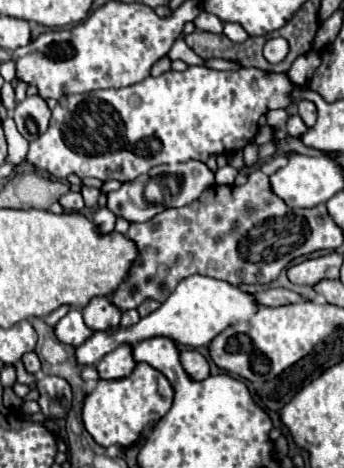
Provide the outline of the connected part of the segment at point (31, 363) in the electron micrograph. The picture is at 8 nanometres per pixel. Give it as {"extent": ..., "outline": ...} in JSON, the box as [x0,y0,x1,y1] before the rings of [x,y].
{"extent":[21,351,41,373],"outline":[[[35,351],[25,353],[25,355],[21,357],[21,361],[25,363],[25,369],[27,369],[29,373],[39,373],[39,371],[41,371],[41,361],[39,361],[39,357],[37,357]]]}

